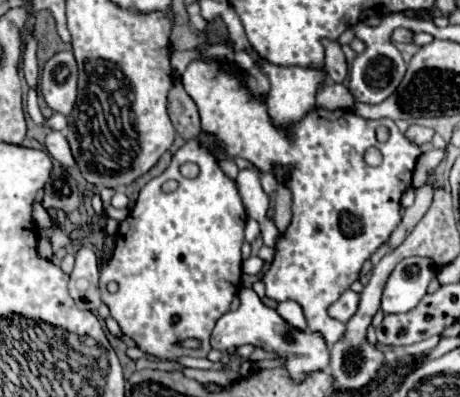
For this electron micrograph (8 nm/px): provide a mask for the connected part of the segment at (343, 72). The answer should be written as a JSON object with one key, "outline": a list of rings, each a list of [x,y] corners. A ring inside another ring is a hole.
{"outline":[[[327,38],[322,39],[322,44],[325,48],[324,70],[329,74],[329,78],[337,84],[347,80],[349,68],[345,62],[345,54],[341,50],[341,46],[337,42],[331,42]]]}

